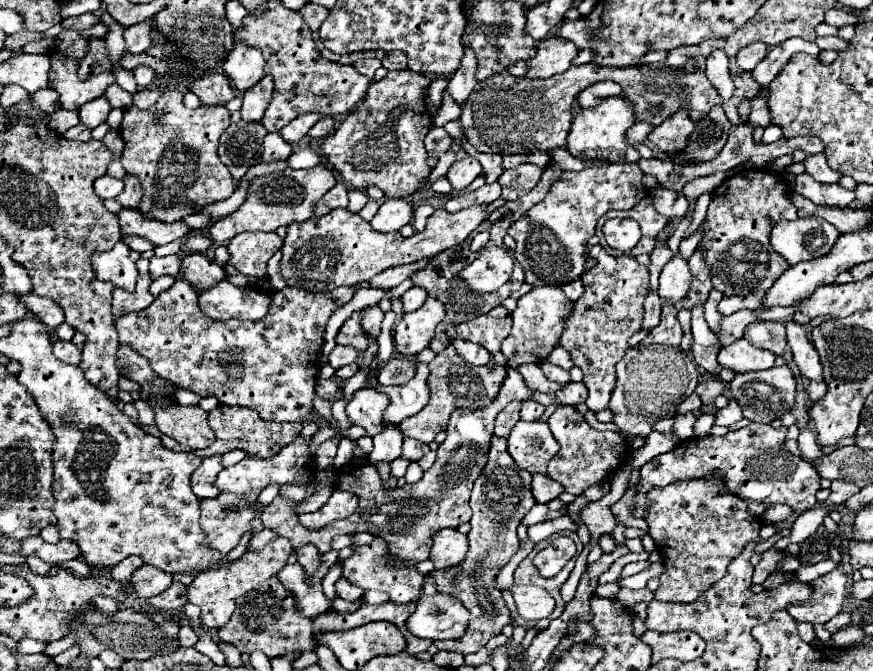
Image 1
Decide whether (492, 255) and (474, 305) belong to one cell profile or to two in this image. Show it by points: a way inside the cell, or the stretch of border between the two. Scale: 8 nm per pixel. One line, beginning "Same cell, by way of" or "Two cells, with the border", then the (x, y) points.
Two cells, with the border (480, 294), (496, 291), (496, 289), (499, 289), (502, 285), (505, 285), (510, 280), (513, 271)

